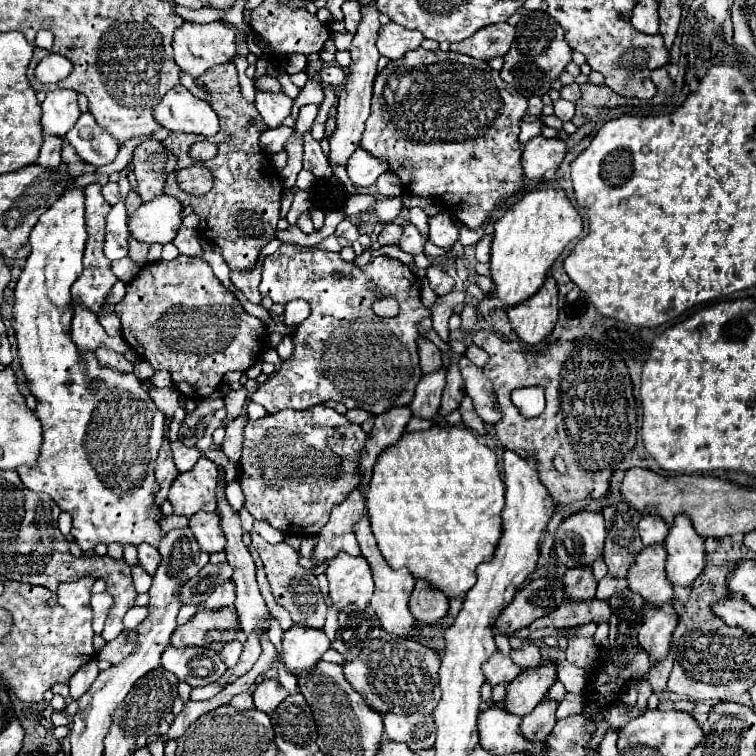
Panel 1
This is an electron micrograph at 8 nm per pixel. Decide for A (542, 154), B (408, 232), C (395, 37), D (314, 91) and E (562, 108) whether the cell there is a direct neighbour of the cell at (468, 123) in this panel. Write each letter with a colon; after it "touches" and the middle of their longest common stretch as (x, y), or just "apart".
A: touches (521, 164)
B: apart
C: touches (405, 54)
D: apart
E: apart

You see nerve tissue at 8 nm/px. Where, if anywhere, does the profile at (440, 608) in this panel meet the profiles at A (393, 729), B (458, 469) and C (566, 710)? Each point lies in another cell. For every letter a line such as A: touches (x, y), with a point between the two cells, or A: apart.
A: apart
B: touches (434, 586)
C: apart

